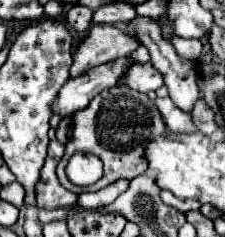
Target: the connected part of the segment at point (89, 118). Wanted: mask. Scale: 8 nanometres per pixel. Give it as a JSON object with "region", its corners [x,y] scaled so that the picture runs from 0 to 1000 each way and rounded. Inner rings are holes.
{"region":[[[520,359],[520,367],[502,367],[502,376],[467,376],[458,392],[440,392],[378,460],[360,460],[360,468],[342,468],[342,477],[324,477],[324,489],[316,494],[320,523],[324,523],[324,553],[316,574],[316,595],[289,612],[298,629],[289,629],[289,654],[280,654],[280,671],[262,679],[262,696],[253,696],[249,730],[253,747],[262,747],[262,764],[280,772],[280,789],[289,797],[307,797],[307,806],[320,806],[329,814],[360,814],[369,806],[382,806],[396,797],[400,810],[440,806],[440,797],[458,797],[458,789],[476,789],[484,772],[502,772],[502,764],[520,764],[520,755],[538,755],[538,747],[556,747],[556,755],[591,755],[591,747],[609,747],[609,738],[636,738],[644,722],[653,722],[653,671],[636,671],[636,654],[644,654],[644,629],[653,629],[653,603],[671,595],[671,586],[698,586],[698,578],[716,578],[716,570],[733,570],[742,561],[742,527],[733,527],[733,511],[724,511],[724,494],[716,494],[716,477],[707,477],[707,460],[689,451],[689,435],[644,401],[644,392],[618,392],[618,384],[600,384],[600,376],[582,376],[582,367],[564,367],[564,359]],[[342,637],[360,637],[360,646],[413,646],[413,654],[431,654],[449,679],[458,679],[458,705],[467,705],[467,730],[458,730],[458,747],[440,755],[427,772],[413,781],[400,781],[396,793],[360,793],[342,781],[329,781],[324,772],[307,772],[307,755],[298,755],[298,738],[289,738],[289,705],[298,705],[298,679],[307,679],[307,662],[316,654],[333,654]]]}

